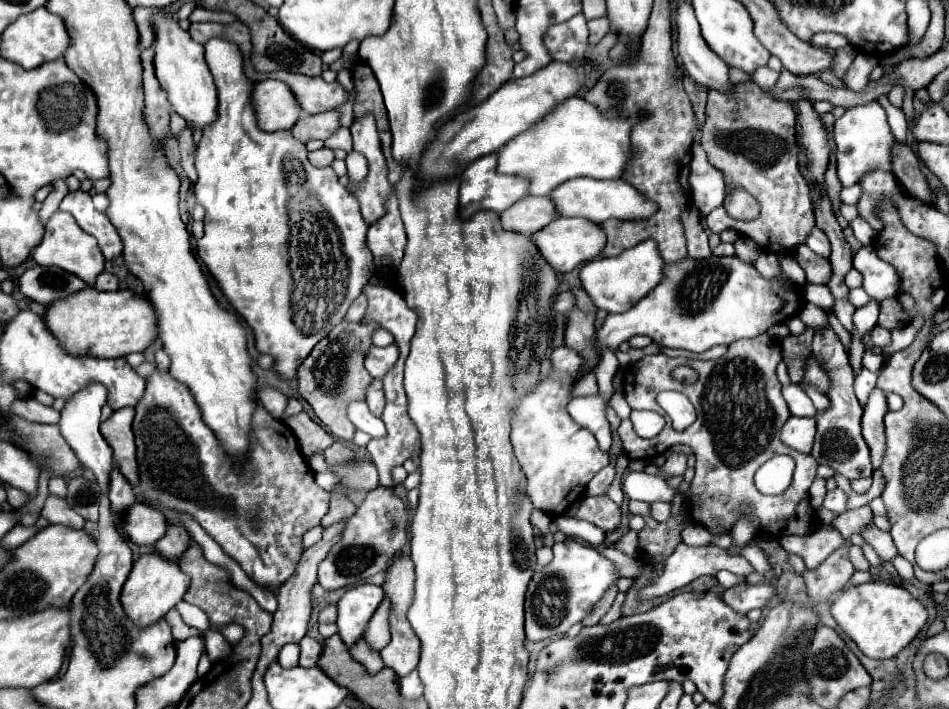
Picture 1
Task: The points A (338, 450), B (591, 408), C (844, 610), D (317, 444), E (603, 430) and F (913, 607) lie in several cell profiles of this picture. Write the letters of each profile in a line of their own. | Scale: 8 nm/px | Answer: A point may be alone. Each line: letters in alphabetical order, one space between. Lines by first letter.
A
B E
C F
D

